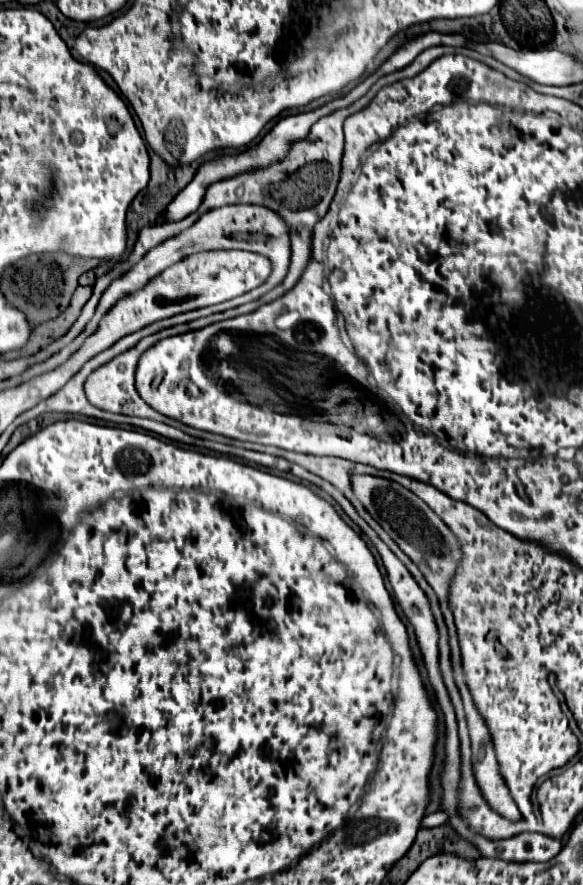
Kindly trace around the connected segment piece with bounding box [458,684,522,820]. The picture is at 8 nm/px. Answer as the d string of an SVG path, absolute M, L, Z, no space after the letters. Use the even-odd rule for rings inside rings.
M458 684L460 688L460 694L462 694L462 700L464 700L464 710L466 710L466 720L468 720L468 730L470 730L470 738L472 738L472 762L474 762L474 772L476 772L476 780L478 780L478 786L484 794L484 798L488 800L488 804L502 816L506 816L508 820L520 820L520 812L518 812L518 806L500 774L500 766L498 766L498 760L496 760L496 752L494 752L494 744L492 744L492 736L490 736L490 730L482 718L482 714L478 712L474 700L472 700L472 694L470 694L470 688L468 684Z

